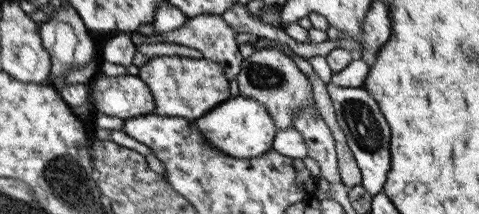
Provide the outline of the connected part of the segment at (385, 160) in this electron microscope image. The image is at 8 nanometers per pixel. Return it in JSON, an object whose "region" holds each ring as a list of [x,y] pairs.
{"region":[[[334,83],[327,84],[327,91],[334,105],[335,115],[339,127],[346,136],[346,143],[357,160],[358,168],[362,173],[361,185],[373,197],[383,192],[388,171],[391,167],[391,152],[389,151],[391,133],[388,121],[382,114],[377,102],[362,86],[358,88],[344,88]]]}

